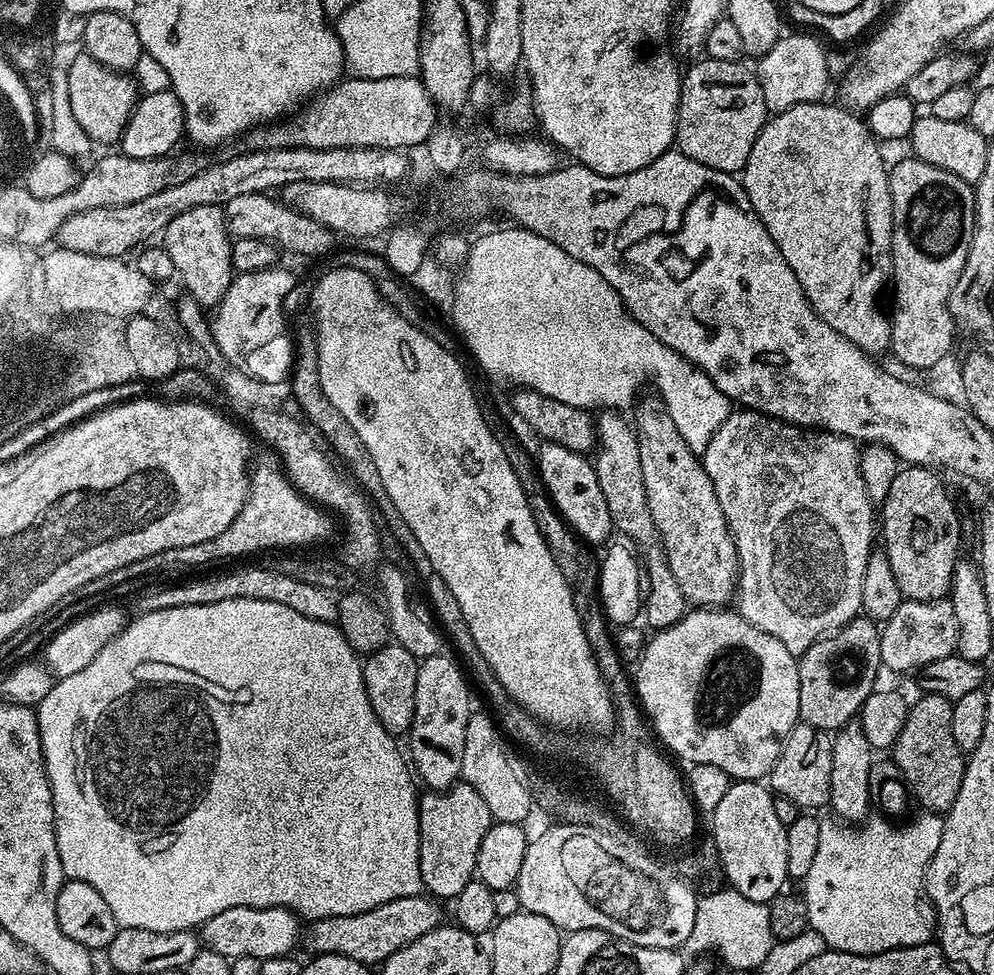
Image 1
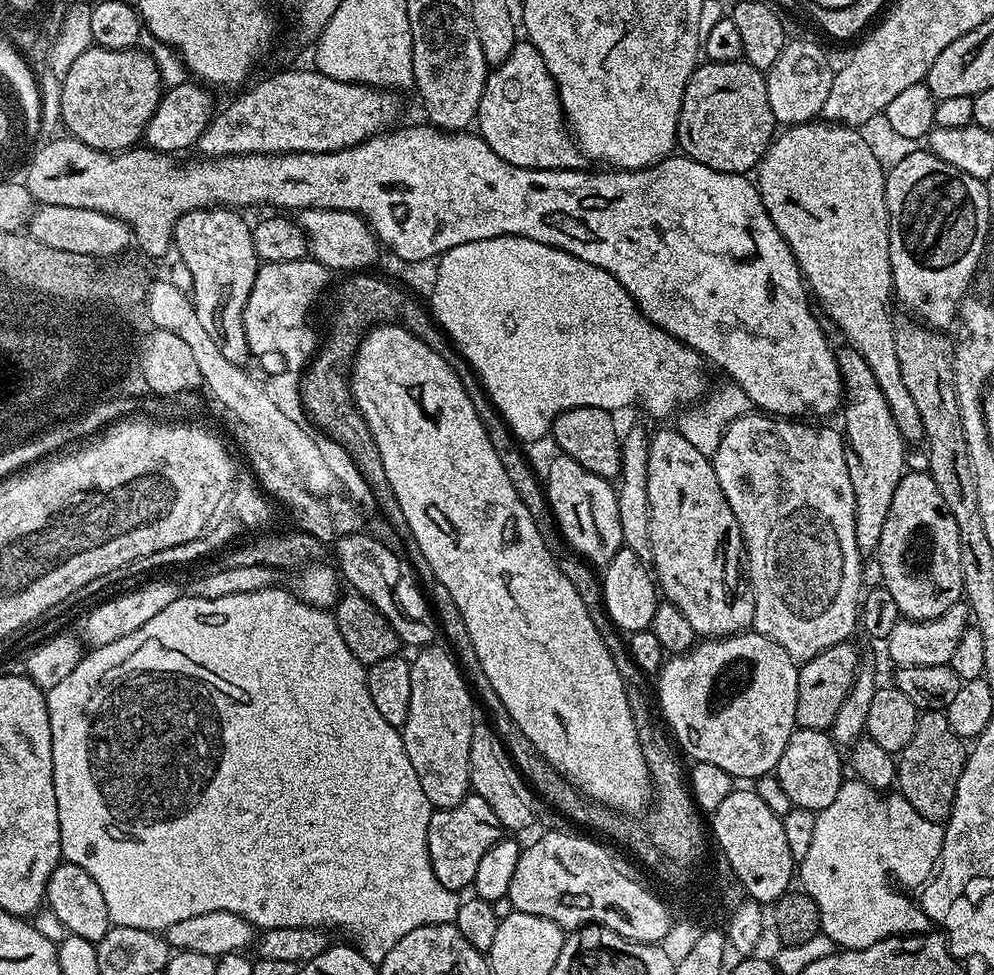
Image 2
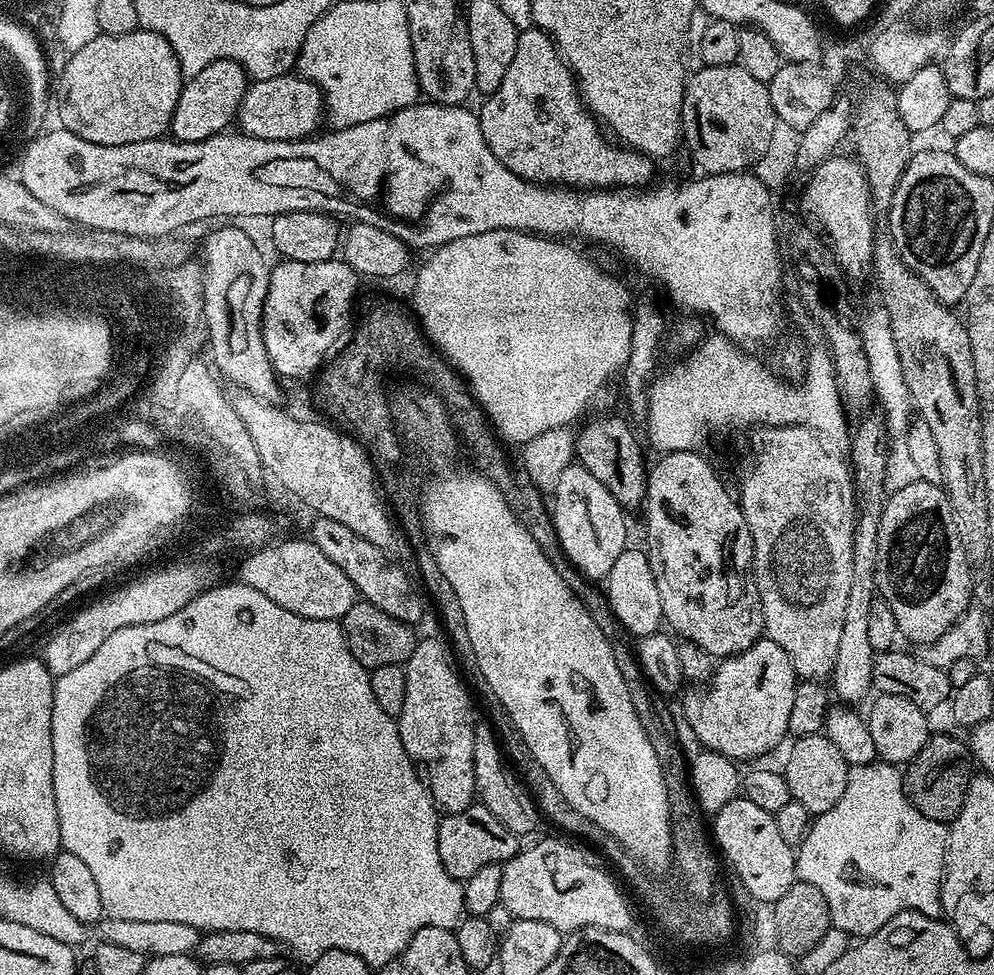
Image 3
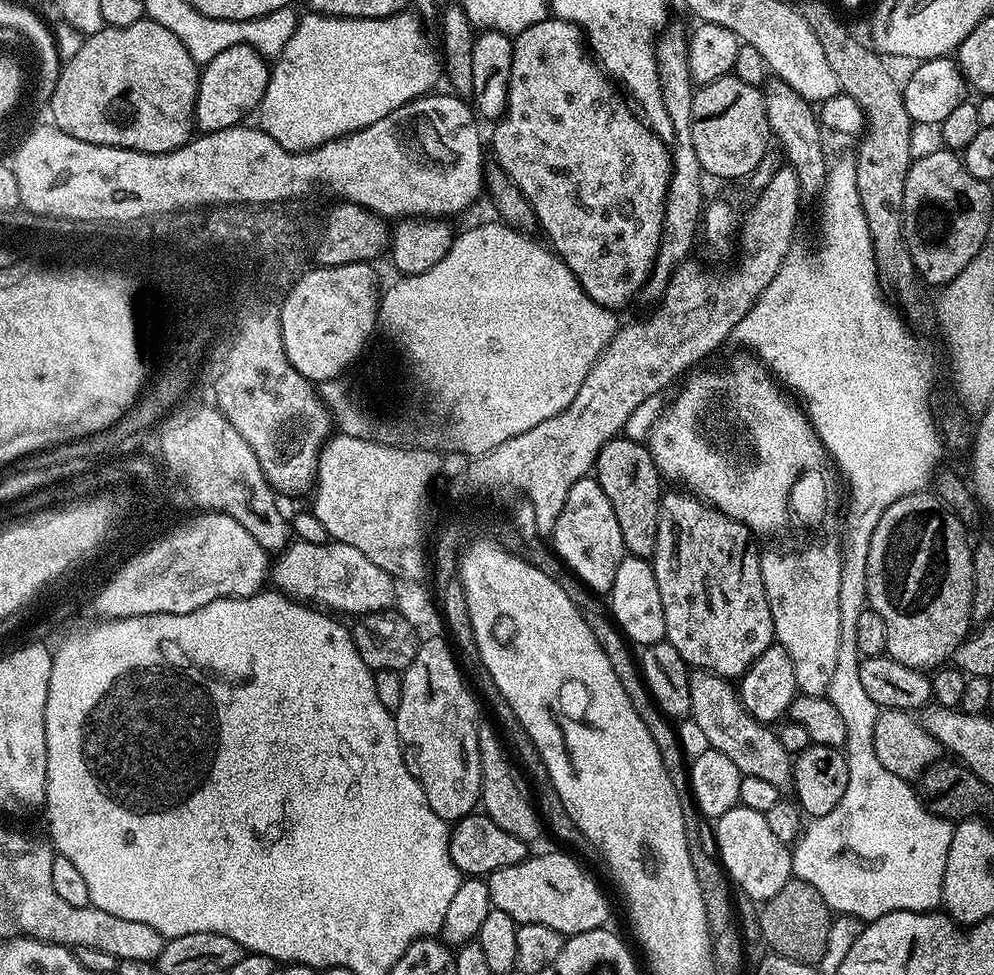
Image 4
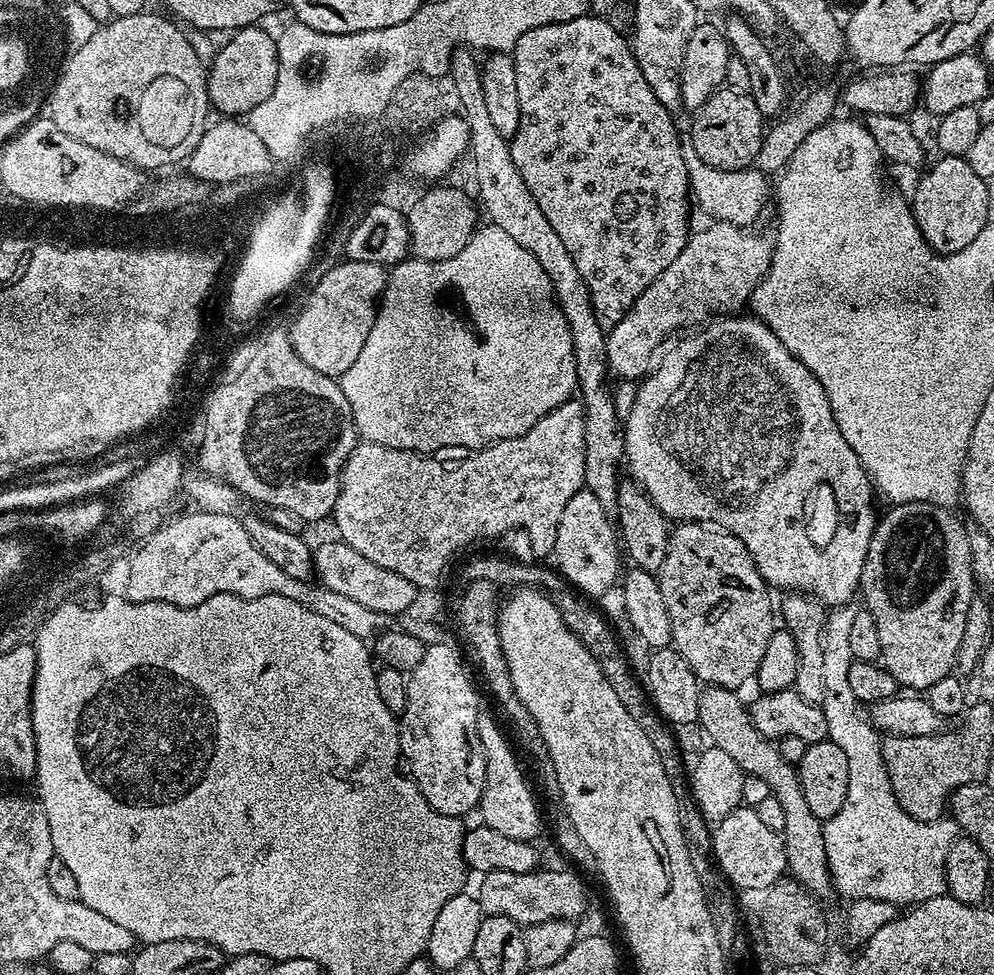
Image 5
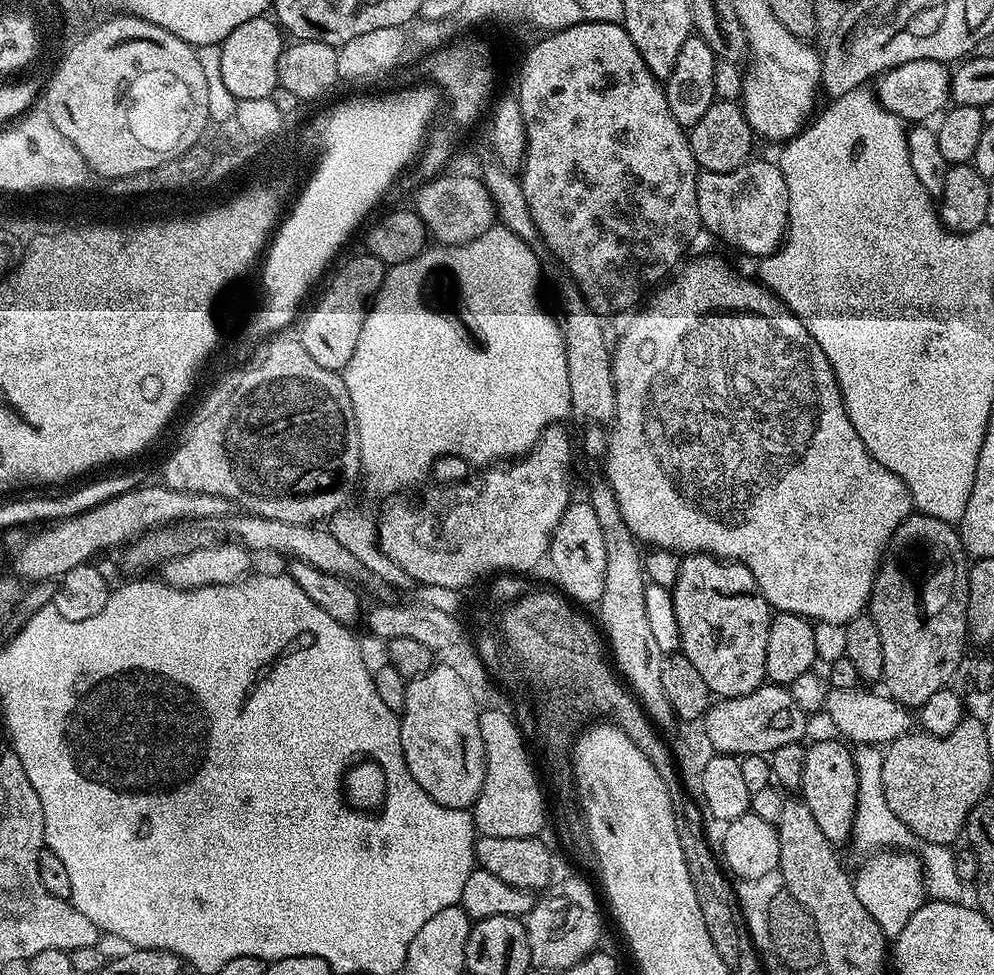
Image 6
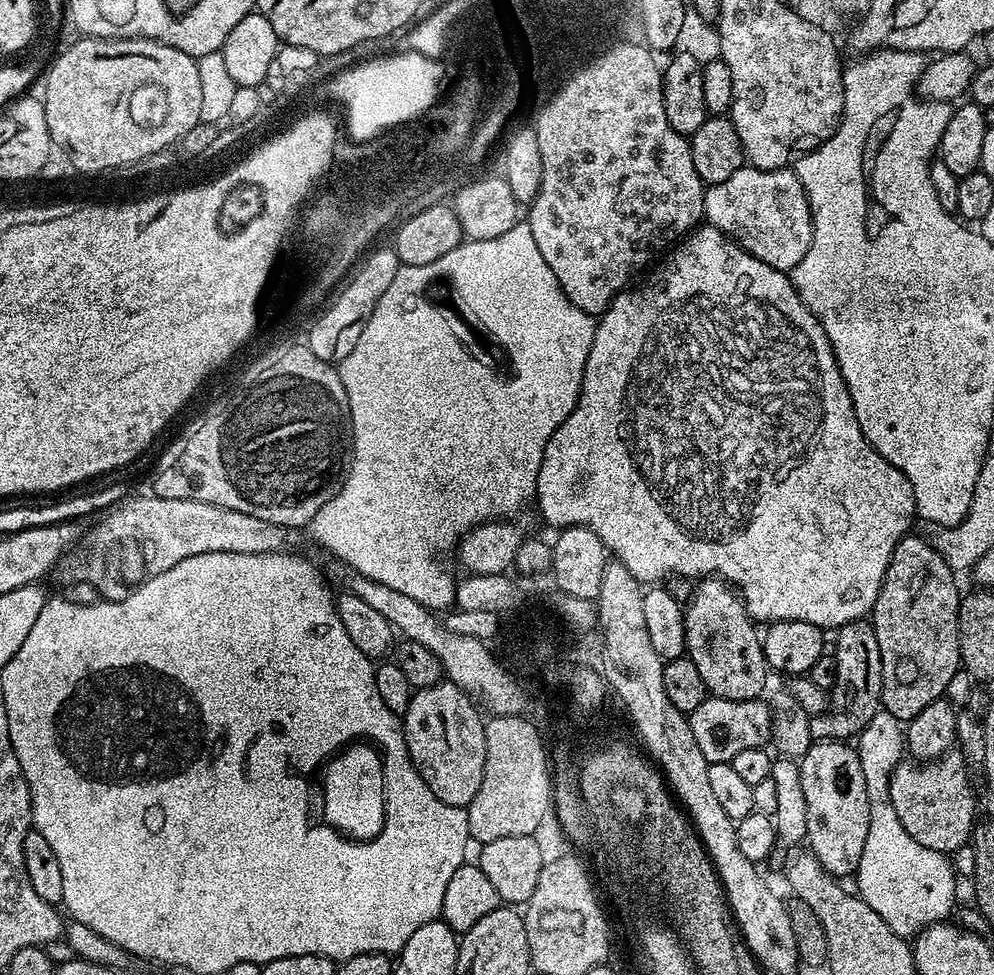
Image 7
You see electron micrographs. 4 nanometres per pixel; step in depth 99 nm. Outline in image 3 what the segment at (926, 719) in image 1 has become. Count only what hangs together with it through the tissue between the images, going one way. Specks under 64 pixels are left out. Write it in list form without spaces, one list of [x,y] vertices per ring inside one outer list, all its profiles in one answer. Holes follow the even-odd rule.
[[[932,734],[929,735],[926,746],[922,746],[922,750],[918,750],[915,758],[903,769],[902,775],[904,778],[904,793],[908,796],[908,801],[927,820],[937,820],[940,824],[948,826],[951,825],[953,818],[962,810],[968,784],[972,781],[974,775],[974,764],[970,759],[970,749],[963,739],[955,740],[952,736],[936,736],[936,734]]]

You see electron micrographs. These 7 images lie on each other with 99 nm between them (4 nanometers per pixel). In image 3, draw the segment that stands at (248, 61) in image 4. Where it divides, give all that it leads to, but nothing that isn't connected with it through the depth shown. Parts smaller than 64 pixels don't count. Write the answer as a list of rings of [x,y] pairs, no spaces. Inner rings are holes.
[[[237,61],[210,62],[200,74],[191,77],[180,91],[178,106],[174,106],[172,115],[171,139],[181,142],[202,142],[211,136],[221,135],[237,119],[249,85],[250,77]]]

